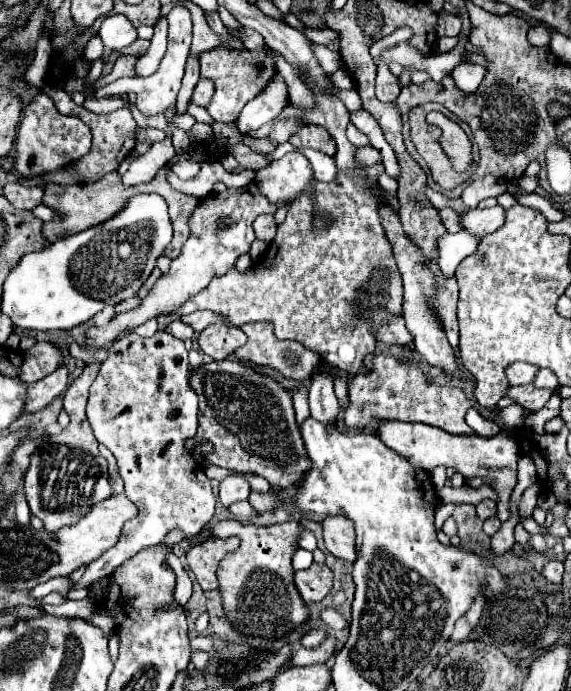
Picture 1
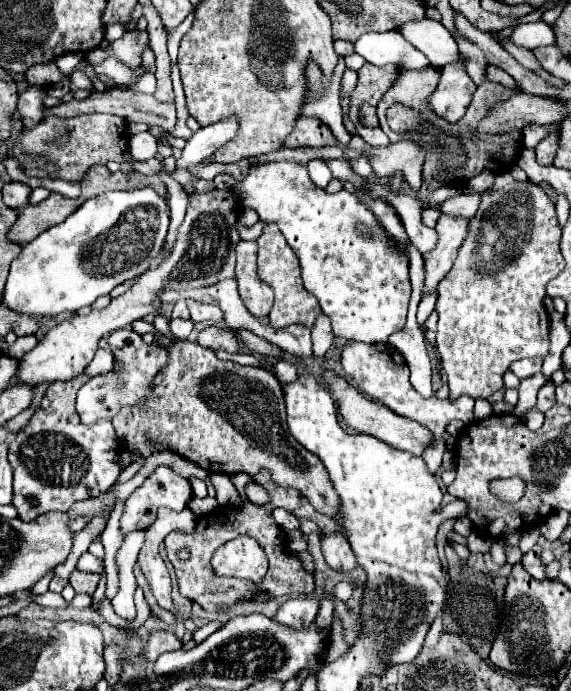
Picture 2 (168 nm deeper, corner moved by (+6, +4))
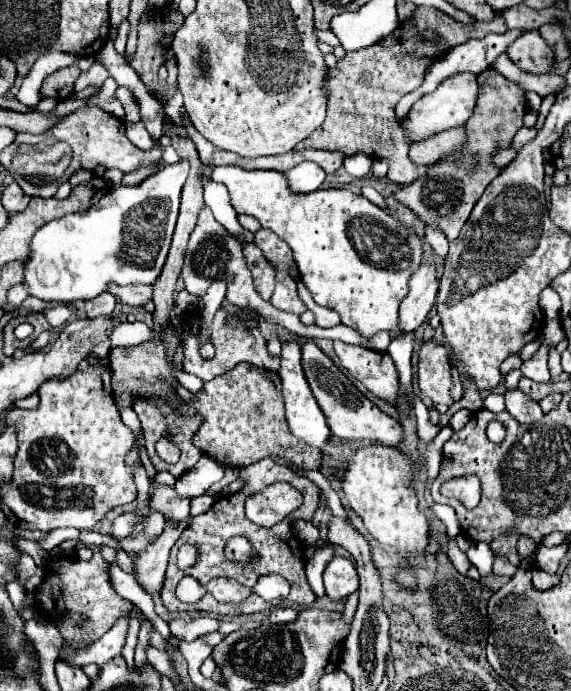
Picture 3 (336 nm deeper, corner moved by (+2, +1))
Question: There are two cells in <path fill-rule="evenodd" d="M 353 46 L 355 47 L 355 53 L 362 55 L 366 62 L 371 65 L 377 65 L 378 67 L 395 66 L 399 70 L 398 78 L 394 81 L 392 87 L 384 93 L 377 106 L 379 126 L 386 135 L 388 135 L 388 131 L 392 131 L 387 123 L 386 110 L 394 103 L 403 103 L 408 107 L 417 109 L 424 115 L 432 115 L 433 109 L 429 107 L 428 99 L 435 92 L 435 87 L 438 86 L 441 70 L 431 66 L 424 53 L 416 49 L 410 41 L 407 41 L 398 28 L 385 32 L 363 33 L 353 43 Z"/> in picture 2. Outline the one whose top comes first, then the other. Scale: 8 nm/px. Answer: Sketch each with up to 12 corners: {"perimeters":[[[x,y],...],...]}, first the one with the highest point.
{"perimeters":[[[398,28],[363,33],[355,53],[378,67],[431,66]],[[433,66],[399,70],[377,106],[379,126],[388,135],[386,110],[403,103],[432,115],[428,99],[441,70]]]}

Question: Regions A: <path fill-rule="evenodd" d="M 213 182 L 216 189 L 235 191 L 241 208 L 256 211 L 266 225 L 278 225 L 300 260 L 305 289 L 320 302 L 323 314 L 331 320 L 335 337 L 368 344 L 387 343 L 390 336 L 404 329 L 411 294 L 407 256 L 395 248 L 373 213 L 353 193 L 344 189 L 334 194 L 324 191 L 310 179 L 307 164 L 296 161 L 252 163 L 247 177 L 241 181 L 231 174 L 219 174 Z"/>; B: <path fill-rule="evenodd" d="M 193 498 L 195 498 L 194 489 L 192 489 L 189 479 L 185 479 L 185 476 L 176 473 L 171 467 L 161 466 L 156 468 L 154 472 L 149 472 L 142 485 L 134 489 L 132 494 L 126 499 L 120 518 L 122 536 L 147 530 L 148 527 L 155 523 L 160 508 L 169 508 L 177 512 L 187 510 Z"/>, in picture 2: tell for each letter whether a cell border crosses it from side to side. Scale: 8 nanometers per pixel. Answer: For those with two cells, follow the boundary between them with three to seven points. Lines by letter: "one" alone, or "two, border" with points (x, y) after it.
A: one
B: one

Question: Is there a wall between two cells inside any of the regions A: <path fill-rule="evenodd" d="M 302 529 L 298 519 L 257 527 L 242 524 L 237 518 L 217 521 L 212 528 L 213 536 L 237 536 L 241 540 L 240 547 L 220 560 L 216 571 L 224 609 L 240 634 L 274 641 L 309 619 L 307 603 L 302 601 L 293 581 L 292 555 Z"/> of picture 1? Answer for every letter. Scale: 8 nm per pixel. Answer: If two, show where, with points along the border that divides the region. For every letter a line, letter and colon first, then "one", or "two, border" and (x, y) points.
A: one

